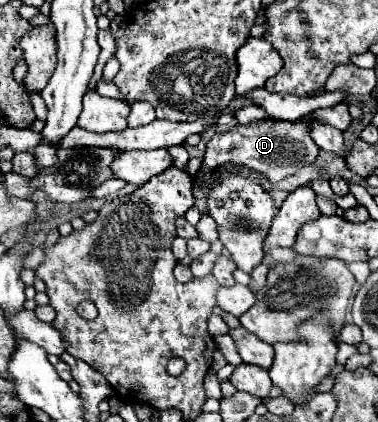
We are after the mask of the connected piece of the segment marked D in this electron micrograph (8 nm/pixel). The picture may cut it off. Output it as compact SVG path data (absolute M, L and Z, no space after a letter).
M265 120L259 124L233 126L223 134L215 134L207 144L205 166L217 168L223 162L241 162L247 164L261 174L265 174L273 182L281 182L283 178L295 174L301 166L315 162L321 150L311 140L311 134L303 122L283 122L283 120Z

